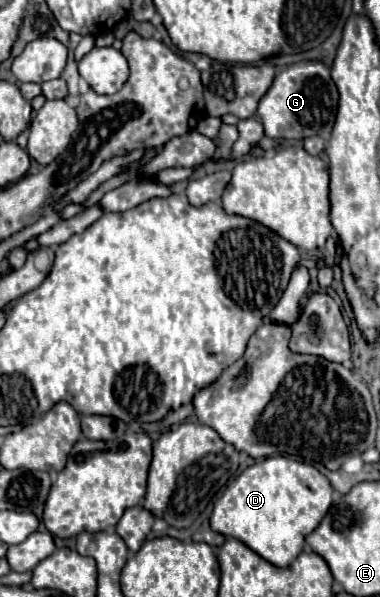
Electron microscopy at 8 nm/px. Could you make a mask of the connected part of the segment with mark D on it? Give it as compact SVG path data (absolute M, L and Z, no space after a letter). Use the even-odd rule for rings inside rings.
M282 455L256 460L242 471L215 500L210 516L212 531L246 543L276 567L288 567L304 549L304 539L333 505L330 481L312 465Z

